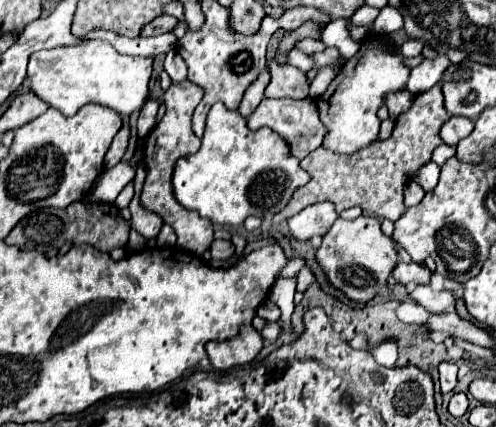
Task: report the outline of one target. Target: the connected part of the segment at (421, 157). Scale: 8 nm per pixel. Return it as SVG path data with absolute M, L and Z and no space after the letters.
M436 84L434 88L420 92L414 106L398 116L394 132L388 140L374 142L372 146L366 146L352 156L316 148L300 162L302 168L310 174L310 182L306 186L300 186L300 190L292 194L288 206L284 206L280 214L296 214L310 204L328 200L336 206L338 214L346 208L360 206L366 216L390 218L392 222L398 220L400 214L406 210L402 202L402 186L416 174L416 170L420 170L420 166L430 162L432 150L442 144L440 128L448 118L450 116L444 110L440 84Z

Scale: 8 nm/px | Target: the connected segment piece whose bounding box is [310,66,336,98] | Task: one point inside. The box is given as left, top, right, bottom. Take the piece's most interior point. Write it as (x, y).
(325, 75)

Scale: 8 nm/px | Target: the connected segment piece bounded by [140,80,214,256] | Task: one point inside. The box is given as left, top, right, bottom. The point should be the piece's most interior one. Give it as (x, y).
(172, 138)

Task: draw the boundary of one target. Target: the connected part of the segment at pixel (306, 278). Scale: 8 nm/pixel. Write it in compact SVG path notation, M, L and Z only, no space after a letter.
M302 268L296 276L298 276L298 292L304 292L312 284L312 280L316 280L316 276L310 268Z

